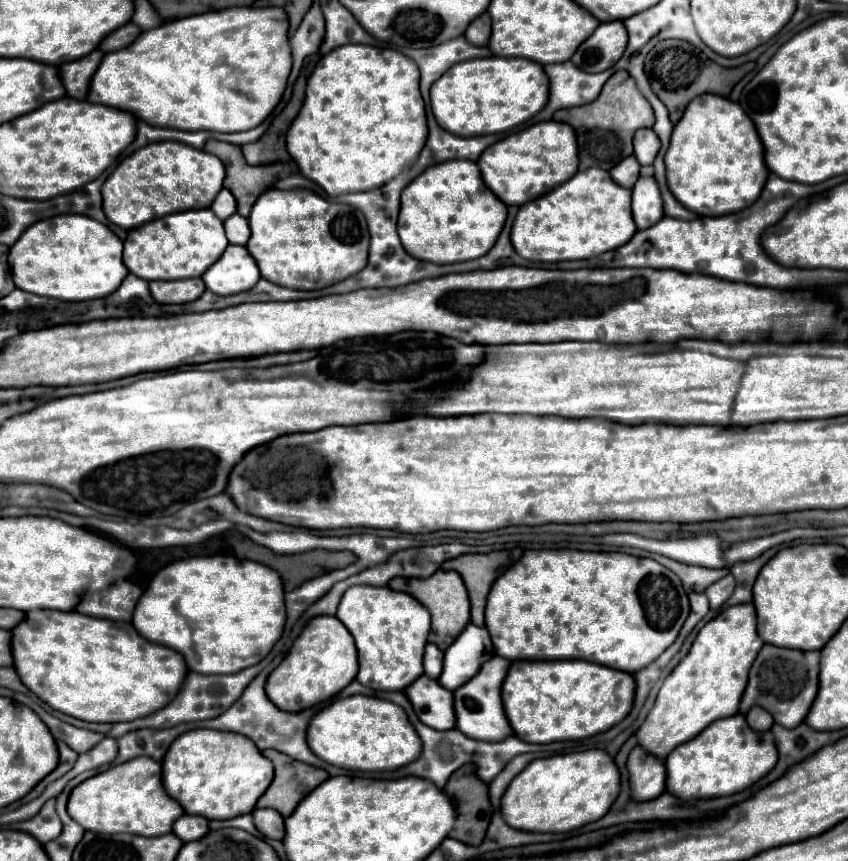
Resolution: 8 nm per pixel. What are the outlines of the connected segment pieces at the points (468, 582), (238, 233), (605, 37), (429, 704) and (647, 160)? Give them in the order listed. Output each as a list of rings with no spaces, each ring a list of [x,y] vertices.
[[[493,551],[487,555],[459,555],[441,565],[445,571],[457,571],[471,599],[471,623],[483,627],[483,611],[487,593],[493,581],[513,563],[513,555],[509,551]]]
[[[231,215],[231,219],[225,219],[225,233],[227,233],[227,239],[229,243],[233,245],[245,245],[247,239],[251,237],[251,231],[249,231],[249,223],[245,217],[241,215]]]
[[[621,21],[601,23],[589,39],[585,39],[571,61],[587,71],[587,73],[601,73],[613,67],[627,47],[627,29]]]
[[[421,675],[407,687],[407,699],[411,701],[415,713],[427,727],[447,731],[455,727],[455,711],[451,707],[451,691],[447,691],[437,679]]]
[[[639,129],[635,133],[633,147],[635,147],[635,157],[639,159],[639,163],[651,165],[661,149],[661,143],[659,143],[659,137],[655,135],[653,129]]]

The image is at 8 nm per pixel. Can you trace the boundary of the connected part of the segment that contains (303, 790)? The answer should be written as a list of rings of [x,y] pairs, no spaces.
[[[273,749],[263,751],[263,755],[275,765],[275,779],[263,793],[263,797],[257,801],[259,809],[271,807],[283,817],[289,817],[299,805],[299,801],[329,777],[325,769],[299,763]]]

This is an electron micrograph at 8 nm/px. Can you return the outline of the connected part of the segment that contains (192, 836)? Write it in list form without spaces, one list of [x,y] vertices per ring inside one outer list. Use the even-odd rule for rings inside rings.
[[[183,815],[175,825],[173,825],[173,833],[183,841],[183,843],[189,843],[189,841],[197,841],[201,839],[205,833],[209,831],[209,821],[205,817],[199,817],[199,815]]]

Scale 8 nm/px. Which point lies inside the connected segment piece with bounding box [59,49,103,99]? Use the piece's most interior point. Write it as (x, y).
(76, 75)

